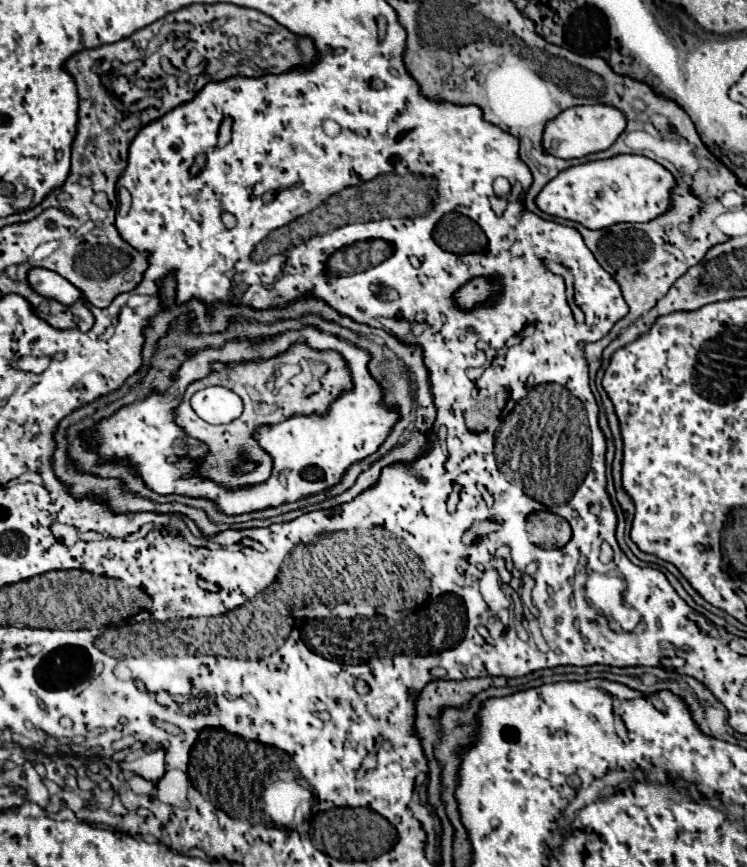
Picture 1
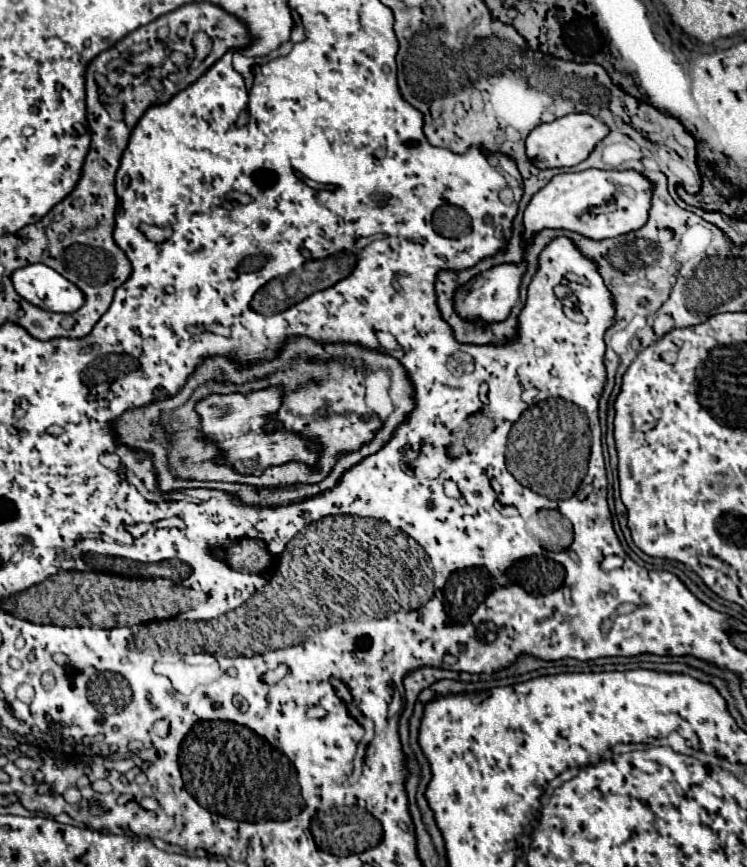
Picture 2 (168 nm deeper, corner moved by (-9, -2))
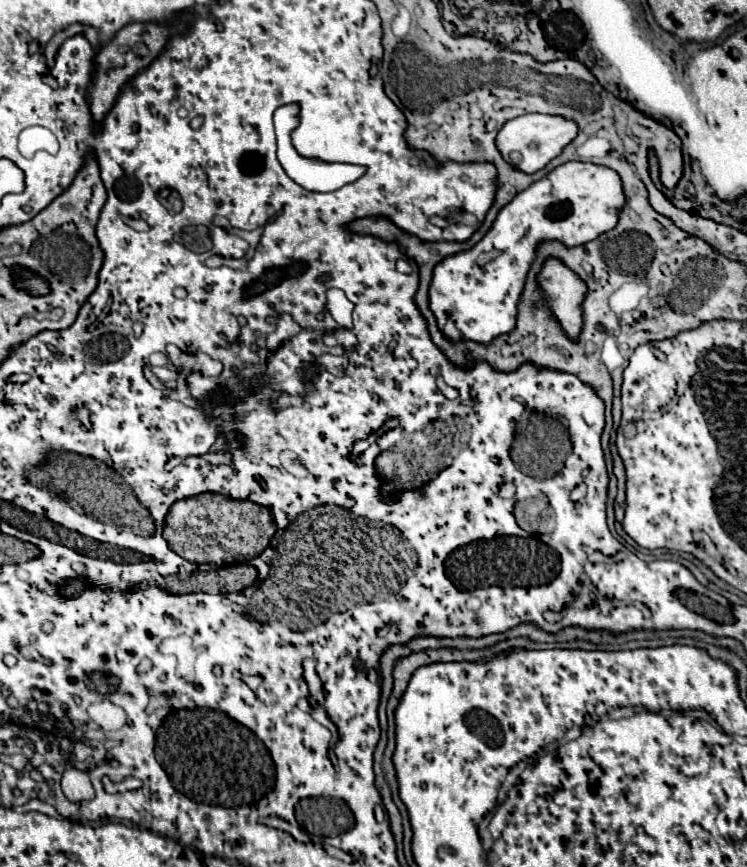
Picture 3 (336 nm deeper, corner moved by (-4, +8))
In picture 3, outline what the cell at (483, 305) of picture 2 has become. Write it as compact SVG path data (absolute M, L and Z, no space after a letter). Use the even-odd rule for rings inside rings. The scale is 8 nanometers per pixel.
M577 160L557 166L501 208L489 232L471 250L445 256L445 260L433 268L429 308L437 322L441 322L439 326L443 326L445 316L455 322L463 340L479 344L491 344L497 336L511 332L515 328L517 304L521 300L531 262L535 260L537 244L545 240L557 240L565 246L591 242L599 234L615 228L623 204L625 196L621 190L621 178L611 168ZM491 250L499 252L497 258L479 266L477 258Z

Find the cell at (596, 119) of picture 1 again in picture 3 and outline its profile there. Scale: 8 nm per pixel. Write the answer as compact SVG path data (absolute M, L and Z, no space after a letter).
M525 114L513 120L507 120L503 128L497 132L497 150L501 152L503 160L513 164L517 170L525 174L533 174L541 170L549 160L561 154L561 150L577 136L577 124L565 120L561 116L547 116L547 114Z

